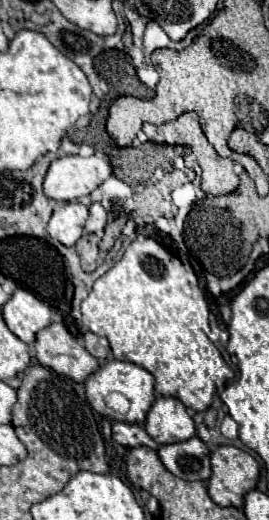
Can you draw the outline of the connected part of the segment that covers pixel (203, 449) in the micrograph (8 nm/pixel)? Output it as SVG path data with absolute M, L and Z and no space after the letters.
M198 436L186 442L160 446L158 456L162 464L182 480L208 480L212 474L210 450Z

